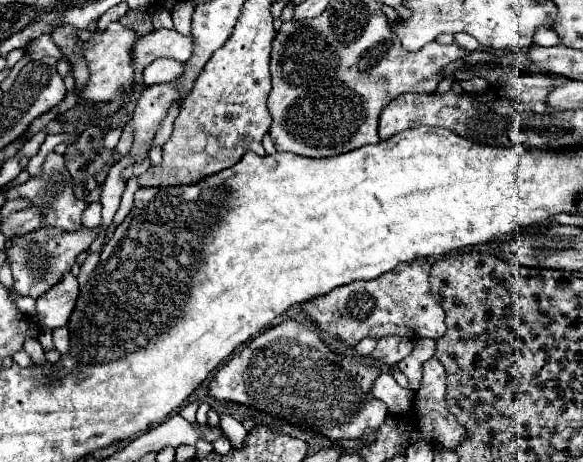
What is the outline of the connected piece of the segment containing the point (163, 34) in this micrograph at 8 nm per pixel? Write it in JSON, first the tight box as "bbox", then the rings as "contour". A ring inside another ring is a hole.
{"bbox":[131,29,193,85],"contour":[[[159,29],[149,35],[143,35],[135,41],[131,63],[135,69],[135,83],[144,85],[143,69],[157,57],[175,57],[177,61],[187,61],[193,51],[193,39],[177,33],[175,29]]]}

